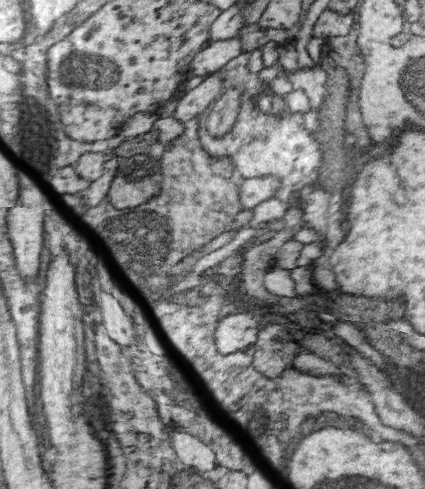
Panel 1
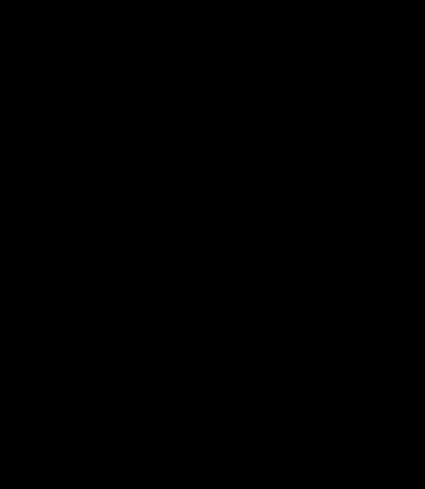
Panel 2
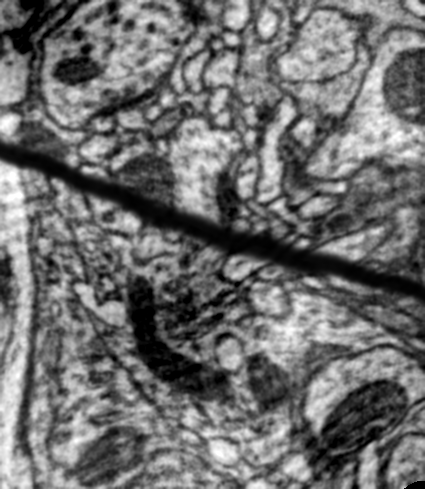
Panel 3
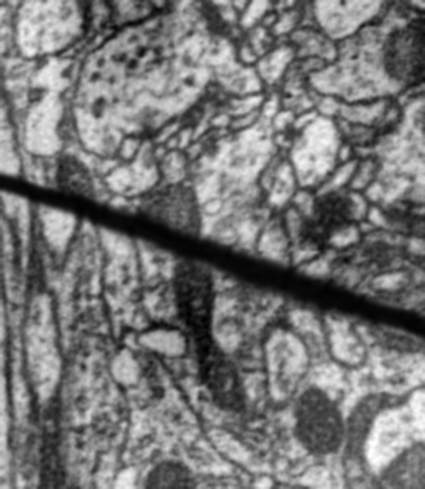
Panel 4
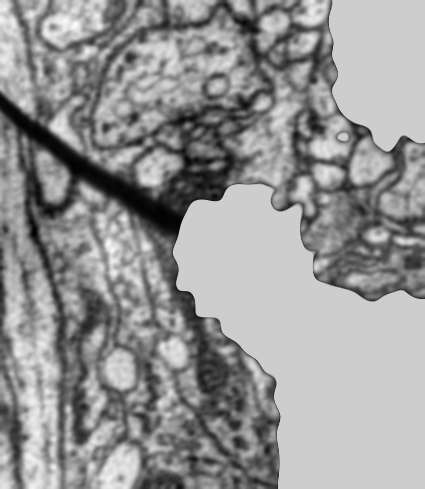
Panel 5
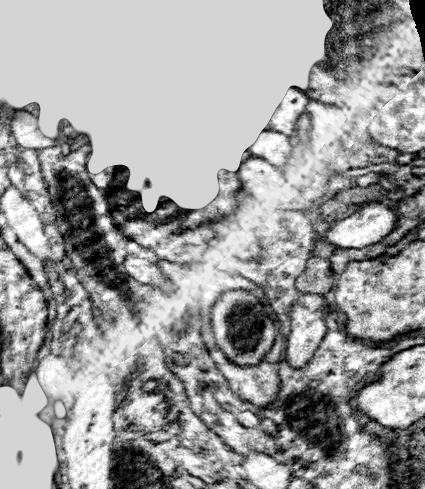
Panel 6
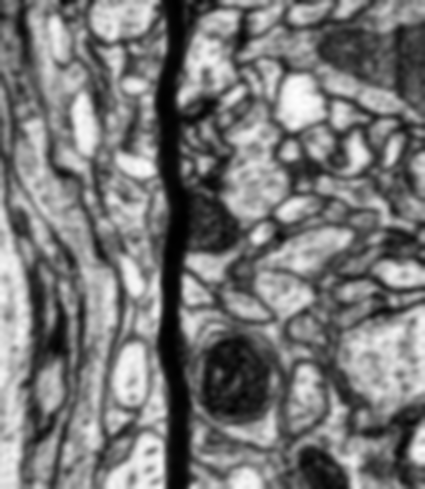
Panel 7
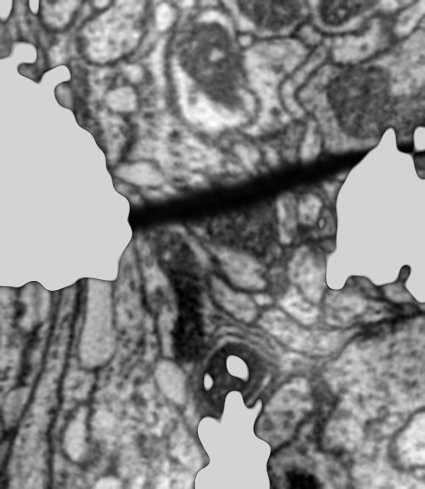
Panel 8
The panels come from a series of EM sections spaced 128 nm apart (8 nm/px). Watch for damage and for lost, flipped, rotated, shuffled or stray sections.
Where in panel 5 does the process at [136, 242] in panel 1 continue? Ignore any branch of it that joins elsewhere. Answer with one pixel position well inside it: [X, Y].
[265, 155]

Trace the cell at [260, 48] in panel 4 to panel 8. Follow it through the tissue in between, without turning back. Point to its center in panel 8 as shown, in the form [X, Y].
[311, 146]

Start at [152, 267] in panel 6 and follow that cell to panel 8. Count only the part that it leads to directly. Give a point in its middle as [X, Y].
[239, 305]

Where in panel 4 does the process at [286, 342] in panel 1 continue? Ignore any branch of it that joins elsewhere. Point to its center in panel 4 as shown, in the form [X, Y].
[344, 344]

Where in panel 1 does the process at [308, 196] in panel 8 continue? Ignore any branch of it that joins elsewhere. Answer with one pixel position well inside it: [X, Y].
[255, 146]

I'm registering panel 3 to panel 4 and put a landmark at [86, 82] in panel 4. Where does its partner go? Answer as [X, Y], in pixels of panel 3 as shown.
[56, 63]

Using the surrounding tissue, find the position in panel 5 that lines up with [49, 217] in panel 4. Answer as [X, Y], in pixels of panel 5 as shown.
[39, 220]

